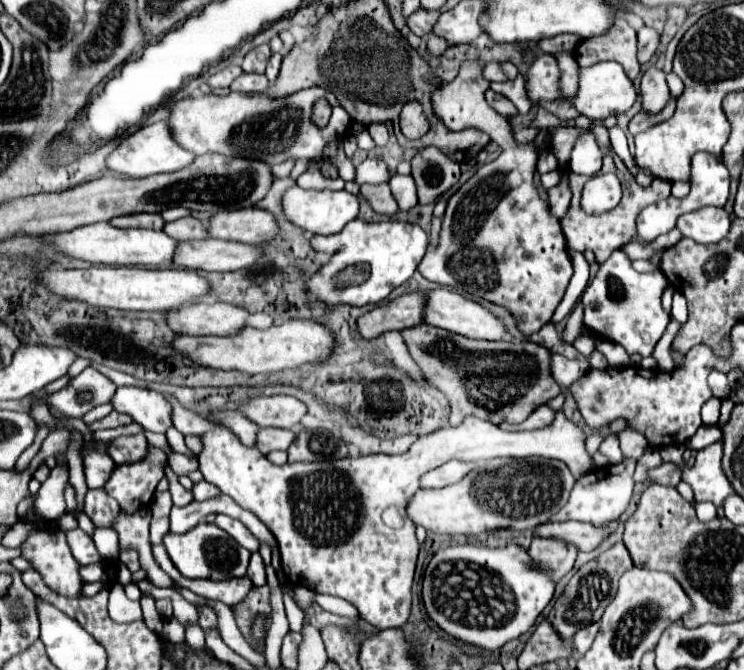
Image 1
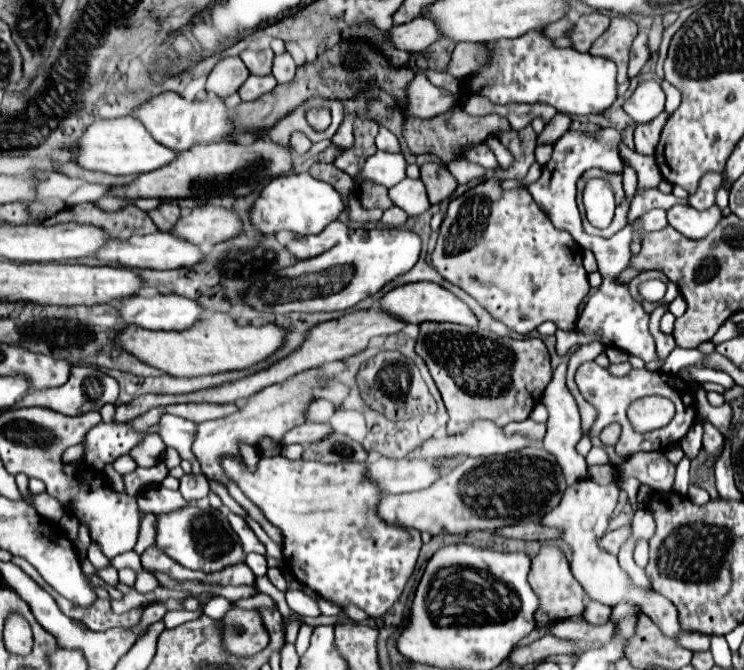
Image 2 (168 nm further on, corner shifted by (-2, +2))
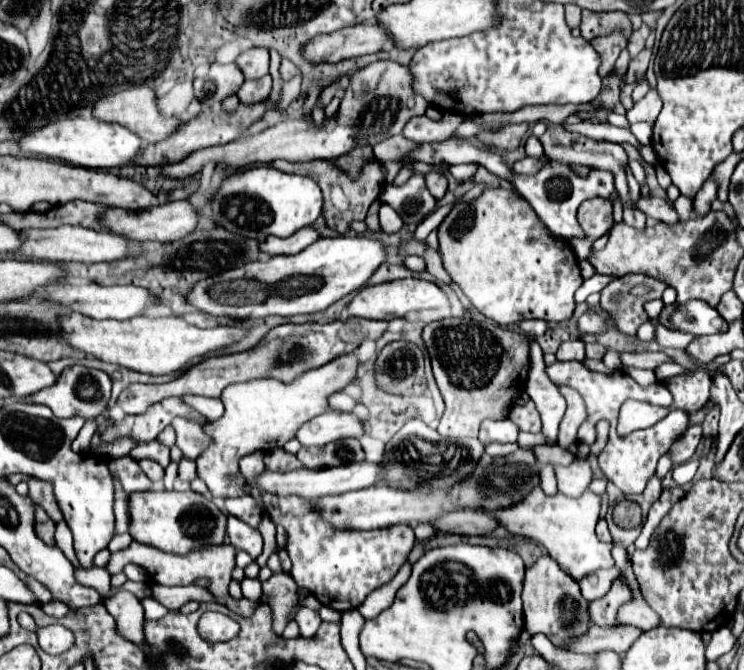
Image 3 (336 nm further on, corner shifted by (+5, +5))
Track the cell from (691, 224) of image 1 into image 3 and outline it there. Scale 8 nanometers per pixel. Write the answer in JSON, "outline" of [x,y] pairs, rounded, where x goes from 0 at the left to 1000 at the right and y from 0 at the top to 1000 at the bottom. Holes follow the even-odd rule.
{"outline":[[[858,294],[855,300],[855,312],[860,312],[866,321],[884,327],[890,333],[909,333],[911,321],[903,309],[901,300],[895,297],[884,297],[884,294]]]}

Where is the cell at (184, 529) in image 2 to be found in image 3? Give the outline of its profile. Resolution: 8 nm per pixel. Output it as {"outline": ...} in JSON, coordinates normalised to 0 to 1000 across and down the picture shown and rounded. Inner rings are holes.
{"outline":[[[185,733],[172,739],[175,790],[185,810],[210,813],[226,825],[253,825],[272,813],[296,813],[304,799],[301,766],[263,733]]]}

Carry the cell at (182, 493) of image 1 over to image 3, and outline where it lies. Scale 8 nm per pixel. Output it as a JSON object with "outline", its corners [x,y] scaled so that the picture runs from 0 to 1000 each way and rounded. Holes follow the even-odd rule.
{"outline":[[[245,682],[242,700],[239,700],[239,712],[242,712],[245,718],[250,718],[250,721],[255,721],[258,715],[263,715],[263,712],[266,712],[266,709],[263,709],[263,688]]]}

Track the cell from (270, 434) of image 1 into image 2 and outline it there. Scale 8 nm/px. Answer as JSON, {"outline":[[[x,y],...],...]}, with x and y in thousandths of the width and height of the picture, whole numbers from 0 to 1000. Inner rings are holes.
{"outline":[[[410,630],[405,636],[397,636],[391,639],[380,657],[378,657],[378,666],[388,666],[388,663],[418,663],[423,657],[431,657],[434,651],[442,651],[445,648],[445,639],[440,633],[423,633],[423,630]]]}

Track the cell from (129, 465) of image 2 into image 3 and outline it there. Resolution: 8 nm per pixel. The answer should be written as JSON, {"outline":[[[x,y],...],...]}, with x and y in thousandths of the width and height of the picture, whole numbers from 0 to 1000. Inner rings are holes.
{"outline":[[[207,655],[207,658],[199,658],[199,661],[194,661],[194,664],[188,661],[183,670],[175,673],[175,679],[183,682],[183,685],[194,685],[194,682],[207,685],[207,688],[212,688],[218,697],[226,697],[226,691],[228,691],[228,670],[226,670],[223,664],[218,664],[218,661],[212,661],[210,655]]]}

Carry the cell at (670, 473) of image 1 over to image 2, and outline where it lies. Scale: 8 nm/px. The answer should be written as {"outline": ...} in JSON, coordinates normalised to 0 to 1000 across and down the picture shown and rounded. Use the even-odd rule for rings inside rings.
{"outline":[[[856,675],[835,693],[835,710],[837,704],[891,734],[899,734],[907,719],[907,693],[902,693],[891,675]]]}

